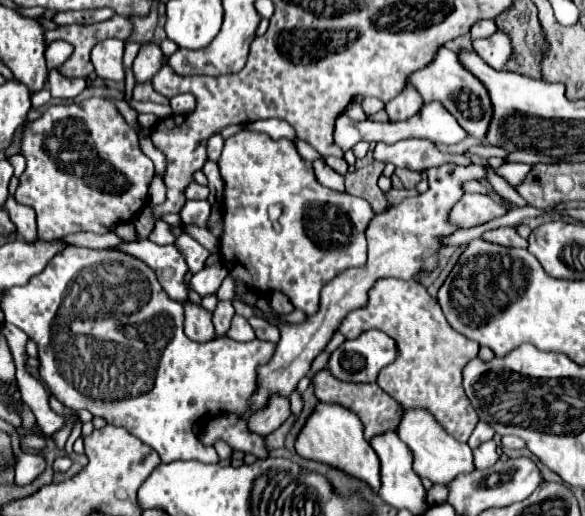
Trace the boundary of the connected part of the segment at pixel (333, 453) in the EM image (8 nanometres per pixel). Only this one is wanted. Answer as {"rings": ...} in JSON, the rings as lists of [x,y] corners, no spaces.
{"rings":[[[318,402],[316,408],[312,410],[312,414],[308,416],[306,424],[302,426],[294,446],[302,458],[318,460],[318,462],[326,462],[330,466],[336,466],[336,468],[368,482],[372,486],[372,490],[378,492],[378,488],[380,488],[378,458],[376,458],[376,452],[372,450],[372,446],[364,440],[360,420],[356,418],[356,414],[352,410],[348,410],[340,404]]]}

